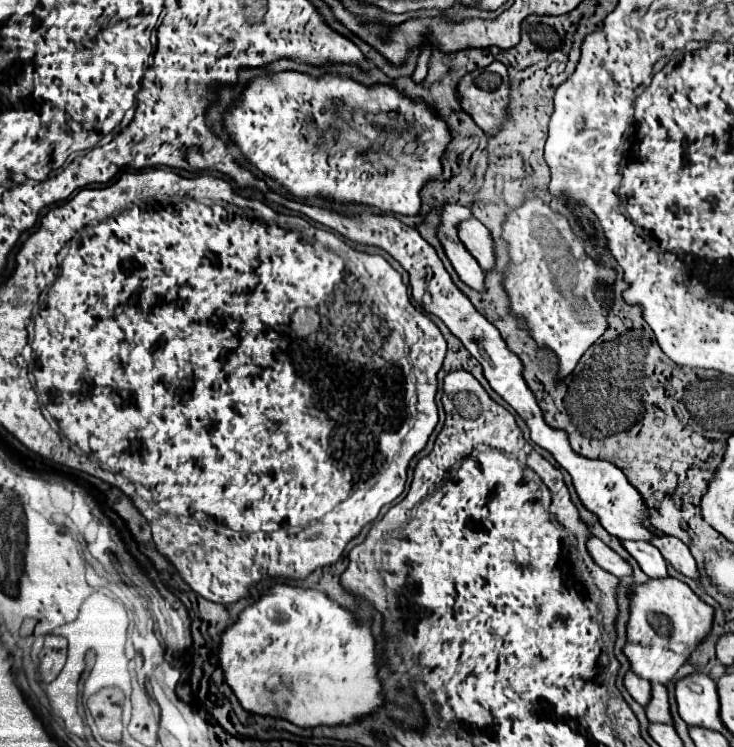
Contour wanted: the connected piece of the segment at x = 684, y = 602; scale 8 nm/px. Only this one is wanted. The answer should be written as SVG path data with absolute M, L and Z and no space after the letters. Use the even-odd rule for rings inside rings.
M649 579L645 585L635 585L627 629L629 643L623 649L631 661L631 671L651 683L667 685L681 665L689 661L695 637L703 641L711 633L713 617L715 609L679 579ZM679 643L687 647L679 647Z

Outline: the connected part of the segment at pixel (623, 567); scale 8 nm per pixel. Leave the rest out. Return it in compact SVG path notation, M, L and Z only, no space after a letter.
M591 537L589 543L587 543L587 549L589 549L593 561L599 567L603 567L605 571L613 573L615 577L631 577L633 575L631 565L621 555L617 555L613 549L609 549L601 539Z

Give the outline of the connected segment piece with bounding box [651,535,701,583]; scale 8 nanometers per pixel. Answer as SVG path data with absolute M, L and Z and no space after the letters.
M659 535L657 539L653 539L651 545L655 545L661 551L661 555L667 559L667 563L671 563L675 567L675 571L679 571L681 575L699 583L701 573L695 565L693 555L689 553L689 547L683 541L679 541L677 537L671 537L671 535Z

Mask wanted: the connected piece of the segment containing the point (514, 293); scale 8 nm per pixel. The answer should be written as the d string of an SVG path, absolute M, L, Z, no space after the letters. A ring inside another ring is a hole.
M525 199L523 205L511 211L503 223L503 239L509 243L513 265L505 275L505 289L515 315L527 319L527 329L539 347L551 347L559 357L559 377L567 377L581 355L607 329L607 307L601 299L611 297L597 283L611 285L615 271L599 267L587 257L583 239L575 235L569 221L551 211L541 199Z

